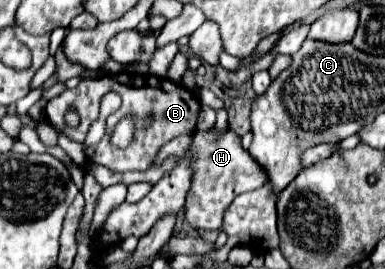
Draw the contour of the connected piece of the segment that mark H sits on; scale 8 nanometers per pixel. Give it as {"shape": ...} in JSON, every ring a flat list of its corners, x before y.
{"shape":[[215,129,209,131,197,131,193,135,193,145,187,155,195,157,195,175,191,183,191,191,187,195,187,223,195,229,221,229,223,213,227,205,245,191,259,189,267,183,267,175,263,169,255,163,253,157,249,157,249,151,245,151,239,143,239,137,229,129,225,133,217,133]]}

